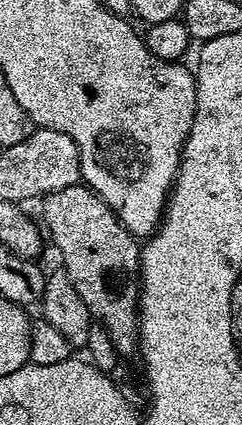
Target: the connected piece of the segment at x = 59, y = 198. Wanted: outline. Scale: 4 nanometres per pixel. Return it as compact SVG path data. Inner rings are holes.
M79 185L57 191L45 196L40 206L41 222L48 232L49 242L51 239L55 249L62 254L61 270L72 281L76 293L80 293L80 301L88 305L91 320L107 330L119 356L135 354L138 320L132 295L130 299L130 279L126 271L139 270L139 240L91 187Z

